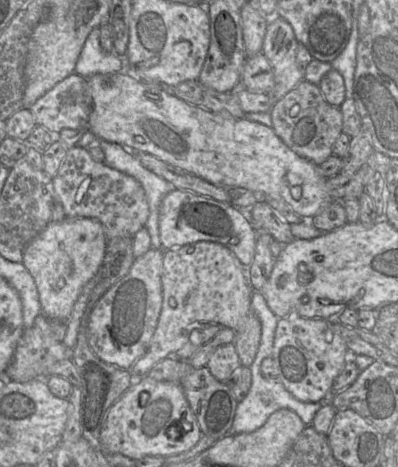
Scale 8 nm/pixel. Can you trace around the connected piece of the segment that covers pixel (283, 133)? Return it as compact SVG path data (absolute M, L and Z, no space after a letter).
M303 79L274 103L270 114L275 133L300 157L319 166L333 154L333 145L342 132L342 112L326 101L318 85Z

